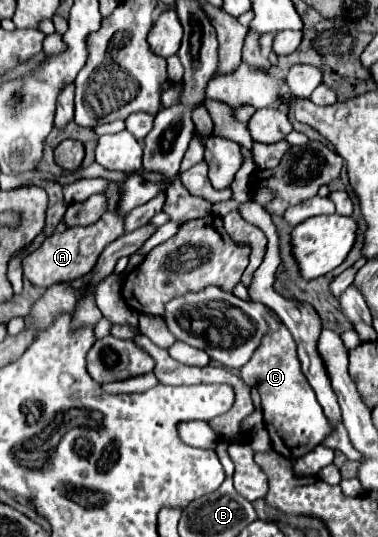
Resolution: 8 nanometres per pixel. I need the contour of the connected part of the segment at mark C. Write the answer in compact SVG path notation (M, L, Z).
M268 318L268 324L270 334L262 338L262 344L256 348L250 362L246 362L238 372L240 378L250 388L256 388L262 398L264 424L270 430L274 450L288 460L296 460L314 450L330 434L330 424L314 396L314 390L306 384L306 376L302 376L296 356L296 342L288 328L278 318Z

